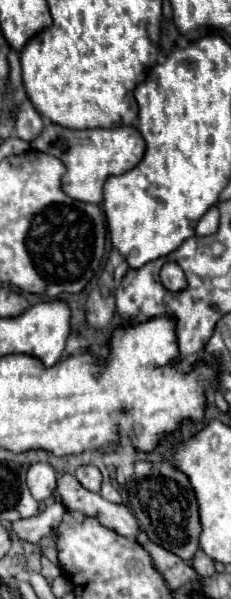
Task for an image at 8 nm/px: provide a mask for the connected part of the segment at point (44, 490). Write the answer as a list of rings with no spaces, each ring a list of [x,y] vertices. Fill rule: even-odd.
[[[36,462],[28,468],[26,484],[30,488],[30,494],[38,500],[44,502],[54,496],[56,492],[56,472],[50,464],[46,462]]]

